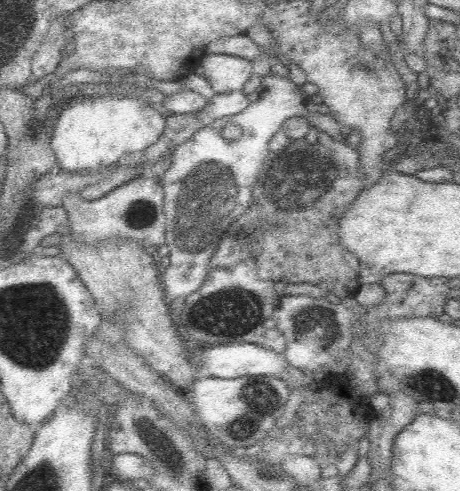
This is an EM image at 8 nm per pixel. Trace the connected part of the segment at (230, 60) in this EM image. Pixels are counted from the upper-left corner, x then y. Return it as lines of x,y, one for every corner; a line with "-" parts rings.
207,52
199,64
205,68
205,78
211,82
211,88
219,96
241,92
245,84
255,76
253,62
241,56

